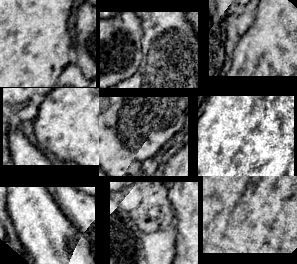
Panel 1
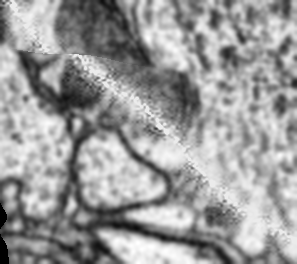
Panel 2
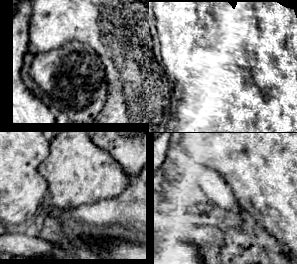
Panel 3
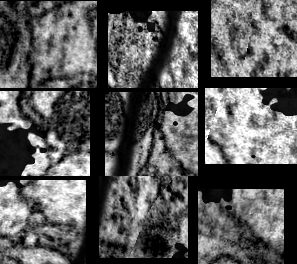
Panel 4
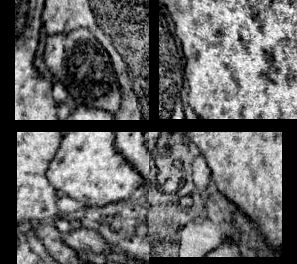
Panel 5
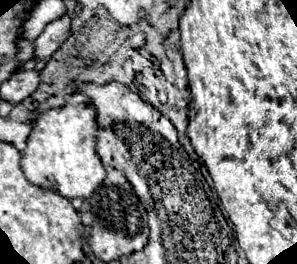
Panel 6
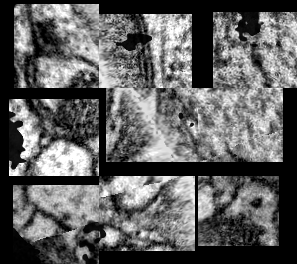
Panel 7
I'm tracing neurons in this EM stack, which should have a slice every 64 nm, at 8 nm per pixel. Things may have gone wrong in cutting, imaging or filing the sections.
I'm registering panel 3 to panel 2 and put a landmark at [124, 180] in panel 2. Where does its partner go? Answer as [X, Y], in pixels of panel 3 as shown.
[91, 174]

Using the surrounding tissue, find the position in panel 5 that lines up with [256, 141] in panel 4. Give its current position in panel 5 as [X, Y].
[236, 163]

